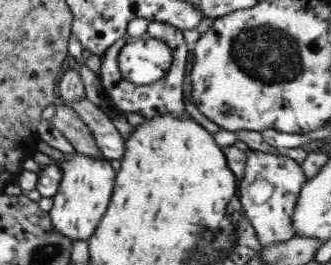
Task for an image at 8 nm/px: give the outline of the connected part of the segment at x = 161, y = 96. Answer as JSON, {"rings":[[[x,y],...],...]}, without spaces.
{"rings":[[[149,22],[144,34],[146,34],[147,37],[161,41],[161,43],[164,43],[171,50],[172,60],[169,69],[167,69],[167,73],[165,73],[159,81],[155,81],[155,83],[151,83],[151,85],[133,85],[133,83],[125,81],[125,79],[121,79],[121,75],[119,75],[119,70],[117,69],[117,54],[121,47],[129,41],[126,36],[123,36],[100,55],[101,67],[99,68],[98,79],[103,88],[103,95],[107,97],[109,107],[117,109],[117,113],[123,114],[124,117],[128,113],[141,115],[141,117],[144,118],[153,117],[157,114],[173,113],[177,114],[180,118],[186,118],[189,115],[187,115],[184,110],[184,96],[181,86],[183,85],[185,75],[187,47],[181,35],[181,30],[164,23]]]}

